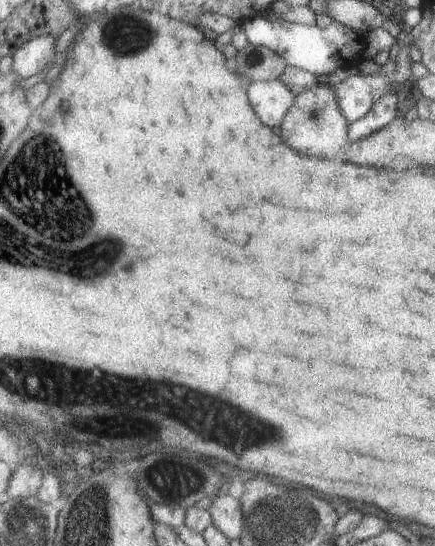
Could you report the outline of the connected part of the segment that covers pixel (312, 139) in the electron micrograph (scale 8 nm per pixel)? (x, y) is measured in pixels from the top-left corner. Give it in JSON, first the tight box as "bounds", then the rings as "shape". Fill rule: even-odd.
{"bounds":[280,85,349,157],"shape":[[[317,85],[296,97],[292,109],[281,122],[280,131],[285,143],[293,145],[295,151],[317,157],[335,157],[347,145],[349,124],[341,113],[334,87]]]}

